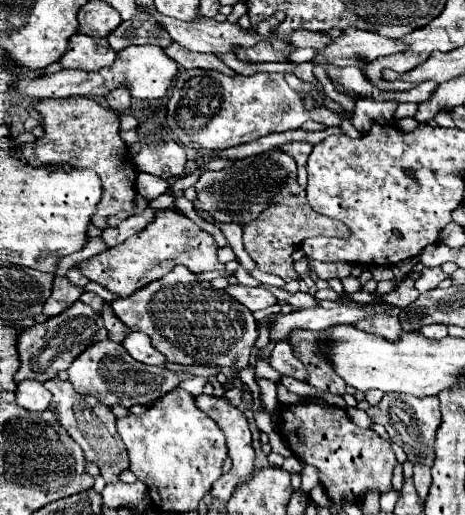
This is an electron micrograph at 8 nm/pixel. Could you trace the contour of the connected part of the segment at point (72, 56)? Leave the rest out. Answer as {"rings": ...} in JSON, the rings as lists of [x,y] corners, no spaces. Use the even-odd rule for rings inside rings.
{"rings":[[[75,33],[69,39],[69,47],[59,63],[65,69],[81,69],[81,71],[99,71],[115,61],[115,51],[109,47],[107,39],[95,39],[89,35]]]}

